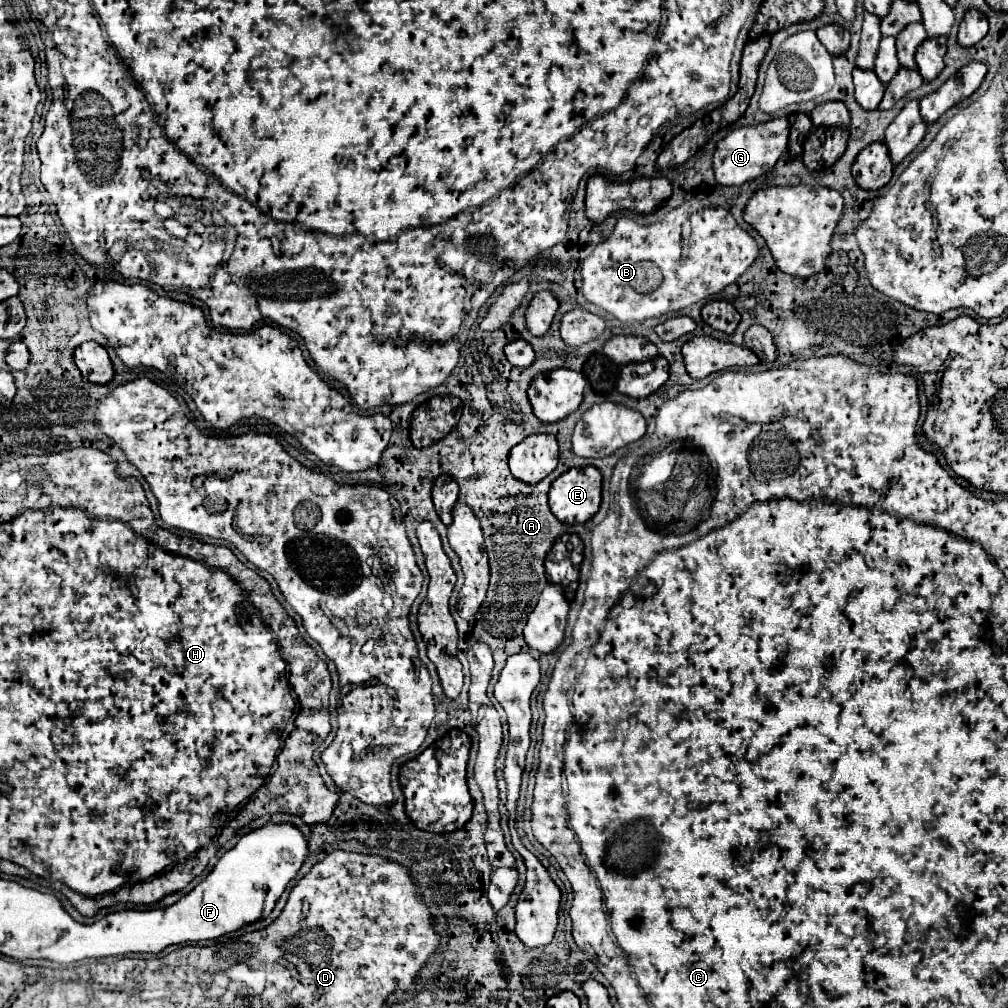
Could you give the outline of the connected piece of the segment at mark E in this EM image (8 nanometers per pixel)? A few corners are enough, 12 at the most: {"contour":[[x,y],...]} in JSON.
{"contour":[[570,468],[550,486],[552,514],[568,526],[600,508],[602,476]]}

